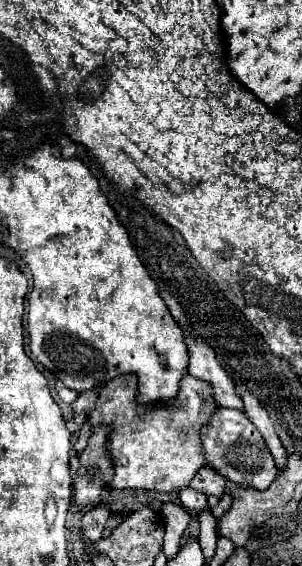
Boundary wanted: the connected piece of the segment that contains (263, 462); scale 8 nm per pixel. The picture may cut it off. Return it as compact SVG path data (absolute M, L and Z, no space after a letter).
M216 408L214 416L206 426L200 430L200 440L204 448L204 460L208 468L216 470L230 482L236 482L246 488L266 490L278 476L278 468L274 464L274 458L256 430L256 426L248 420L248 416L240 410L228 410L228 408Z

